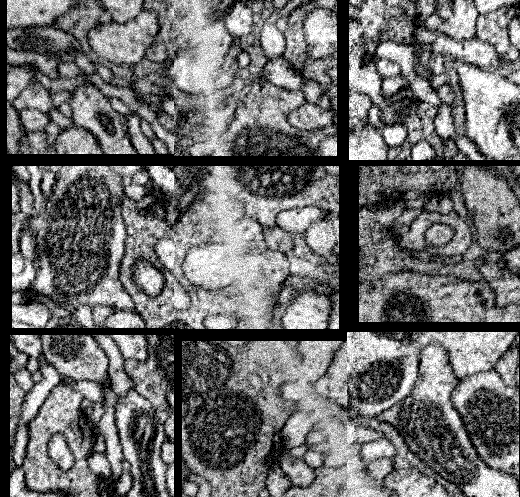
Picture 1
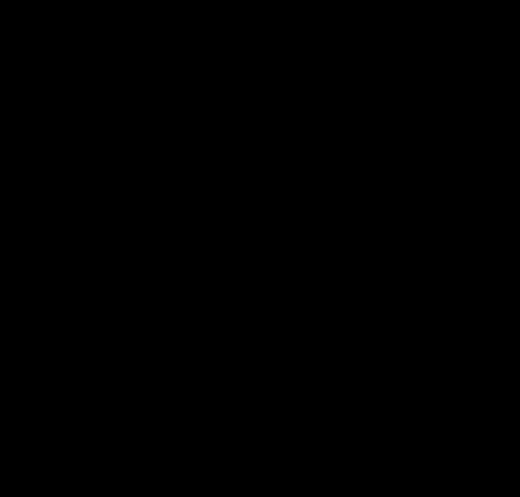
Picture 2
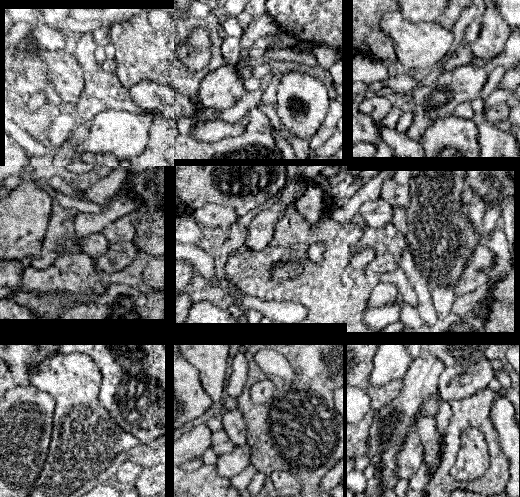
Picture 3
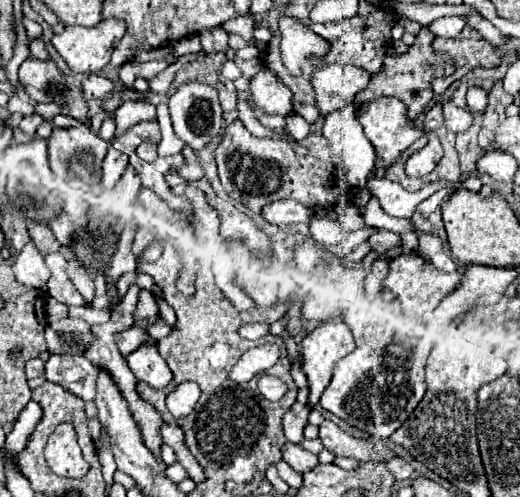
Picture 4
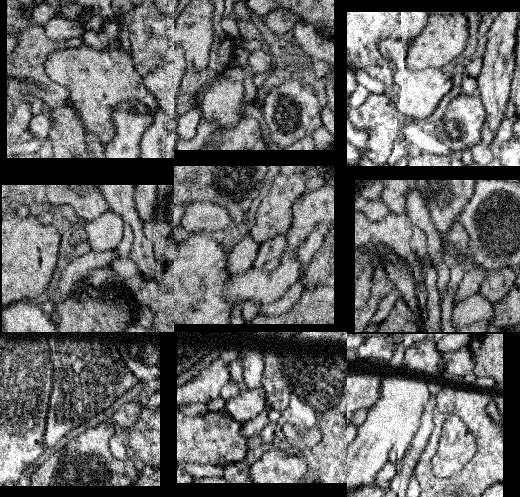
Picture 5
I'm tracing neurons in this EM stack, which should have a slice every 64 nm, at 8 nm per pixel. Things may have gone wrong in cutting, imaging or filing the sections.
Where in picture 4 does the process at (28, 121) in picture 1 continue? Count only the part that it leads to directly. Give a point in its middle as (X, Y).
(30, 124)

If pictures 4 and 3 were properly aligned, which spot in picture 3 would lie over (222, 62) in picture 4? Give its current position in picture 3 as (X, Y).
(274, 63)

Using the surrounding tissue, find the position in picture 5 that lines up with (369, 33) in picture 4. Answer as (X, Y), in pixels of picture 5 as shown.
(138, 31)

